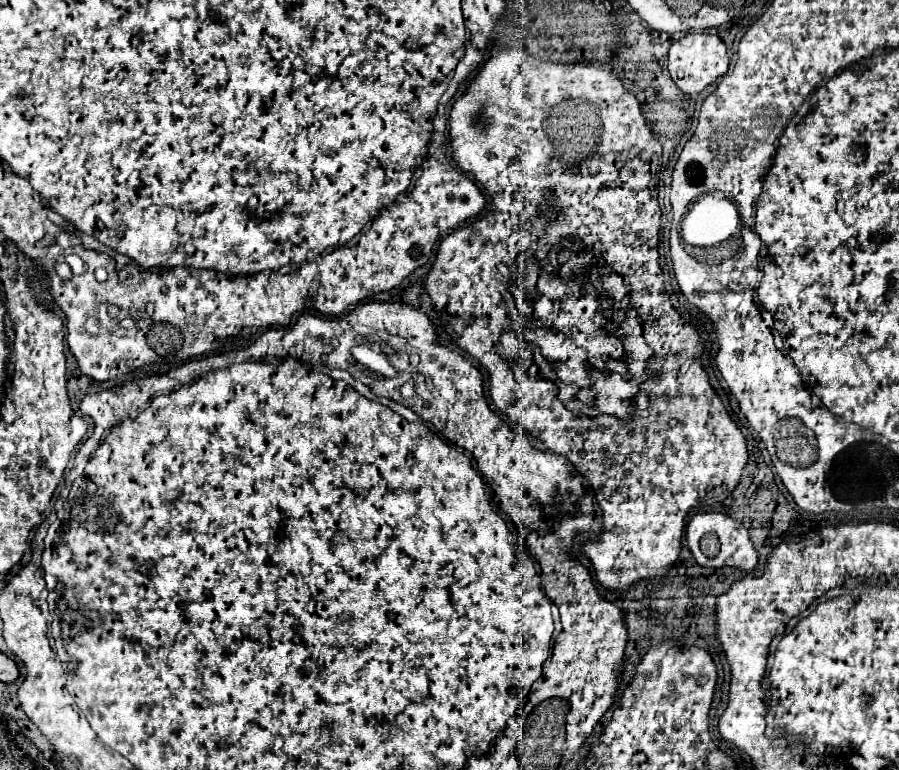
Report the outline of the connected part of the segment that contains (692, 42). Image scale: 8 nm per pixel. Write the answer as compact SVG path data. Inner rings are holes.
M704 32L702 34L686 34L684 38L676 40L670 46L670 54L668 54L670 76L684 94L702 92L706 86L710 86L712 82L716 82L720 76L726 74L728 64L730 64L730 60L726 54L726 44L716 34L704 34ZM678 72L682 72L684 76L678 78Z

